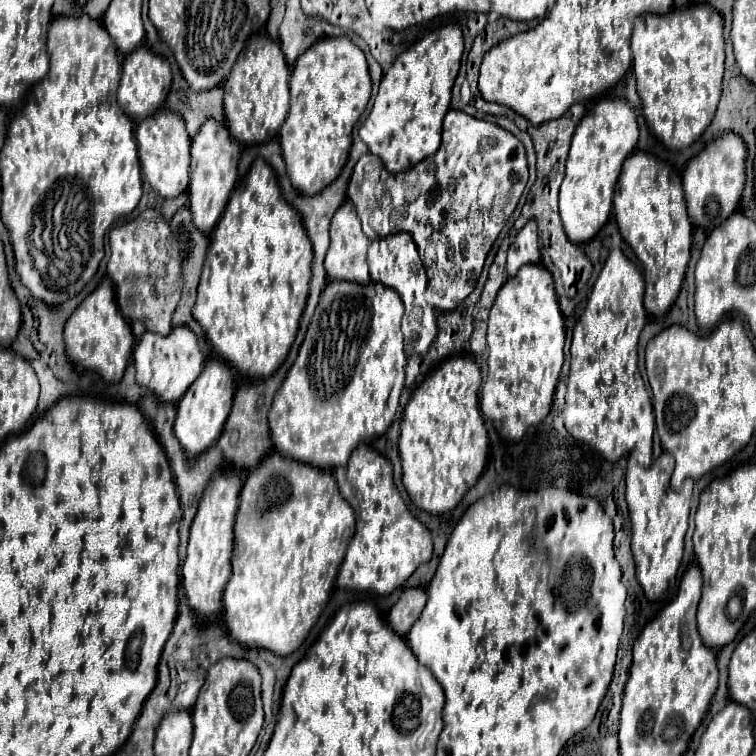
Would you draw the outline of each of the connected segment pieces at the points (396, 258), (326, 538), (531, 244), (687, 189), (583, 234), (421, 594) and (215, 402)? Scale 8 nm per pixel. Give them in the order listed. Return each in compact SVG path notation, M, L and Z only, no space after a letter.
M390 235L390 237L382 237L370 243L368 249L368 265L370 265L370 279L376 283L382 283L386 287L392 287L400 293L406 313L402 319L402 333L404 333L404 341L406 341L406 351L408 353L426 353L430 343L436 337L436 315L432 315L434 311L428 311L428 303L424 301L424 287L426 287L426 273L424 273L424 265L420 261L418 249L412 241L412 237L408 235Z
M274 453L270 457L266 457L254 471L250 471L250 475L244 481L242 493L240 493L240 509L236 515L236 543L234 543L234 557L232 557L232 577L222 593L222 605L224 605L224 623L226 629L230 633L232 639L236 639L240 645L248 645L248 647L264 647L280 657L286 657L290 653L294 653L306 639L308 631L312 629L312 625L318 621L322 609L328 603L330 591L334 587L334 579L338 573L338 567L344 559L346 547L348 547L348 537L346 537L346 529L352 529L354 533L354 511L352 507L344 501L344 497L338 491L336 479L332 475L332 471L324 471L324 469L312 469L310 465L304 465L300 461L292 461L288 457L282 457L280 453Z
M522 227L522 231L516 235L508 251L508 273L510 277L514 277L522 265L538 261L540 261L538 227Z
M724 131L718 137L714 137L686 165L681 181L688 215L694 225L700 225L704 229L714 229L720 223L724 223L732 211L736 211L746 183L746 159L748 159L748 151L744 139L738 133Z
M600 99L580 121L572 137L570 155L566 161L566 177L560 187L560 217L566 235L574 243L590 241L602 225L608 221L612 211L614 185L620 175L624 159L634 151L638 143L638 123L634 107L622 99Z
M416 587L406 589L388 613L390 627L396 629L396 633L400 633L400 637L406 637L404 633L410 631L412 623L418 619L424 605L426 605L426 591L416 589Z
M210 357L198 379L188 387L188 391L176 405L178 413L174 421L174 435L180 441L188 459L200 457L210 445L218 441L232 407L232 399L234 399L234 375L230 367L220 357Z

